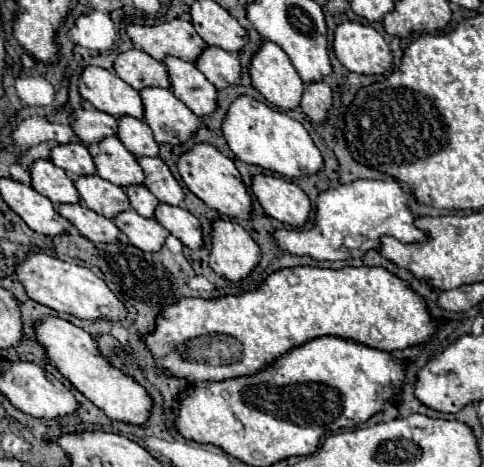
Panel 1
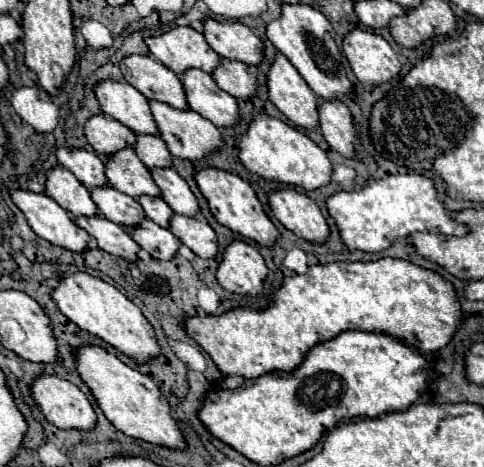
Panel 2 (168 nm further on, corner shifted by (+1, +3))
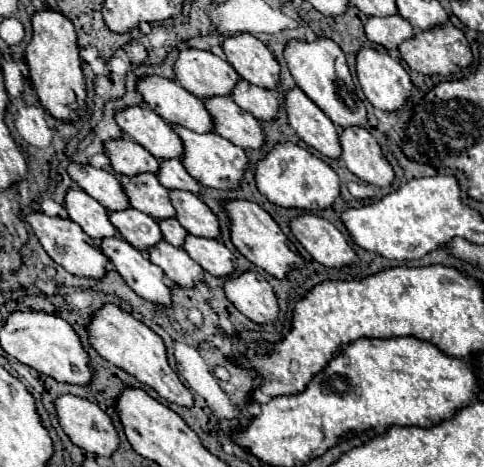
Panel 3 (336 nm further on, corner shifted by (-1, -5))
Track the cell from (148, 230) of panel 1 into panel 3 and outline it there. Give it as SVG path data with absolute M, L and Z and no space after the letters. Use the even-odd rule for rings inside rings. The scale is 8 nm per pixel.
M159 240L155 246L145 250L145 256L179 286L191 288L197 282L203 282L203 268L193 258L187 258L183 248L171 246L167 240Z

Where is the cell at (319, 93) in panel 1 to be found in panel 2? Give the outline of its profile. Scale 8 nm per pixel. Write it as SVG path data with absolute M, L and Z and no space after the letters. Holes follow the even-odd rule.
M341 100L319 106L321 132L327 144L345 158L355 156L355 124L349 108Z

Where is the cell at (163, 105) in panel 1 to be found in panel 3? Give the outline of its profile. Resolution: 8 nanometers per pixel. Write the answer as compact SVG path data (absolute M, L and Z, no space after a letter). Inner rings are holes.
M171 124L173 132L181 138L183 142L183 166L185 170L201 184L211 186L211 188L219 188L219 190L231 190L235 186L239 186L243 170L247 166L247 156L245 150L231 144L229 140L217 136L215 132L205 132L205 134L197 134L193 130L187 130L179 124Z

